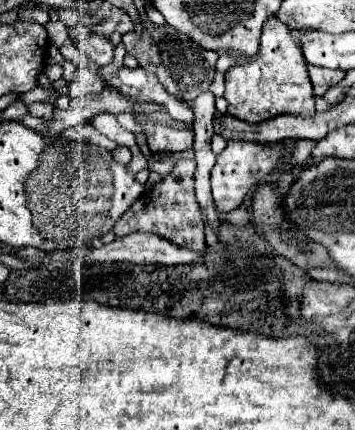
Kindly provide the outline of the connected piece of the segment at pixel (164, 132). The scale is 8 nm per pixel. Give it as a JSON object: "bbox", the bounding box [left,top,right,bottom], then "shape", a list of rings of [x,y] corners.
{"bbox":[136,115,194,151],"shape":[[[138,115],[136,121],[142,125],[152,151],[188,151],[188,149],[192,149],[192,139],[194,139],[192,131],[158,125],[158,123],[144,119],[144,115]]]}

